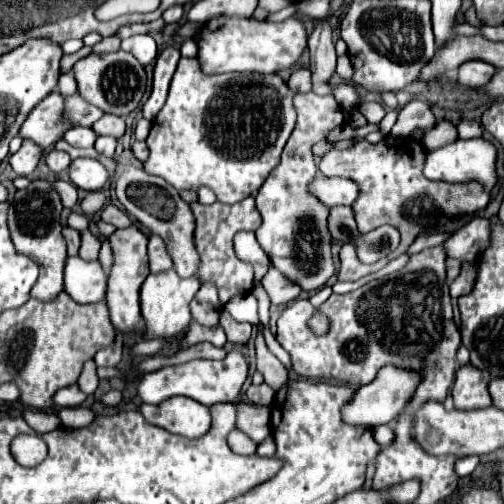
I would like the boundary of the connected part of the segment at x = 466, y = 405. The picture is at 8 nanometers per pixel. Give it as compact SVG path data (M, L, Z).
M470 364L462 366L456 372L456 380L452 386L454 406L458 410L476 410L492 406L492 398L488 394L488 382L490 382L488 372L478 370Z

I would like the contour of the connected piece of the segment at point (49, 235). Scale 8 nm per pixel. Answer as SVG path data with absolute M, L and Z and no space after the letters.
M34 180L26 190L16 190L16 196L10 204L8 212L8 228L12 232L12 242L18 254L30 256L40 266L40 276L30 294L38 300L52 300L62 286L62 270L66 260L66 242L62 238L62 202L58 194L52 190L52 184L46 180Z

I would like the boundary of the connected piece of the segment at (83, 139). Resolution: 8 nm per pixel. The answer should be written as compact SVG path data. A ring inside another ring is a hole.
M70 128L66 134L64 134L64 140L70 144L70 146L76 146L76 148L90 148L94 146L94 140L96 140L96 134L92 132L92 128Z

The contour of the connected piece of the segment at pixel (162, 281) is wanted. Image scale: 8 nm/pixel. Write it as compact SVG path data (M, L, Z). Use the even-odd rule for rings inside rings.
M174 268L158 274L150 274L140 290L140 308L142 316L146 320L146 338L170 338L190 324L190 300L196 296L200 288L200 280L196 276L190 278L180 278Z

